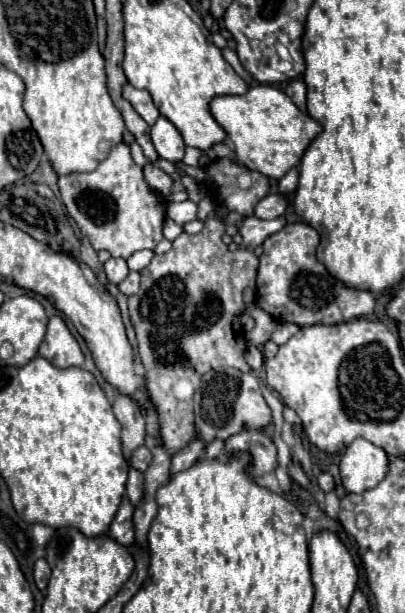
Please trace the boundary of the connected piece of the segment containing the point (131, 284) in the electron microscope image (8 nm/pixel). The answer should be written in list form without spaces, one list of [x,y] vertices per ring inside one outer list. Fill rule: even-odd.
[[[128,273],[128,277],[118,285],[118,289],[124,293],[124,295],[134,295],[136,291],[138,291],[138,287],[140,287],[140,273]]]

